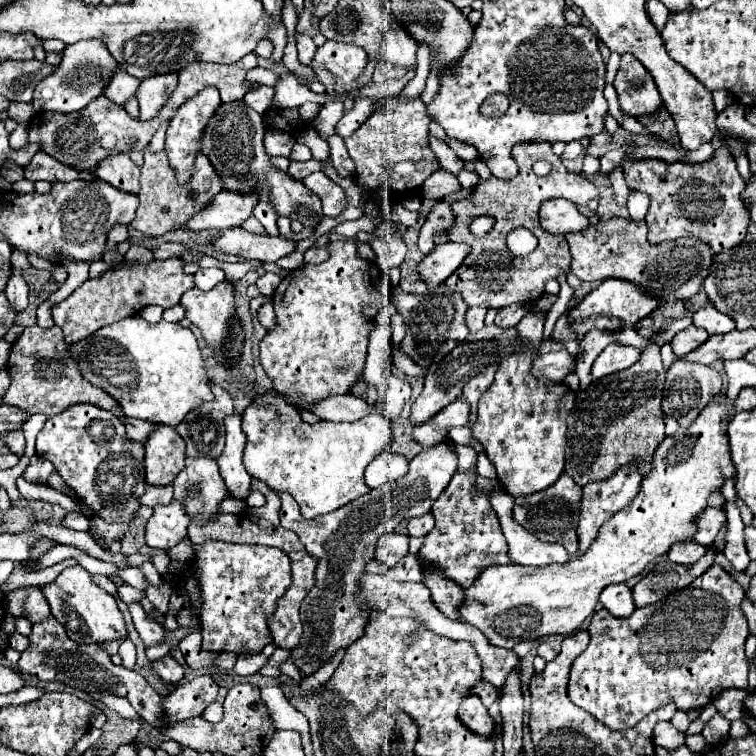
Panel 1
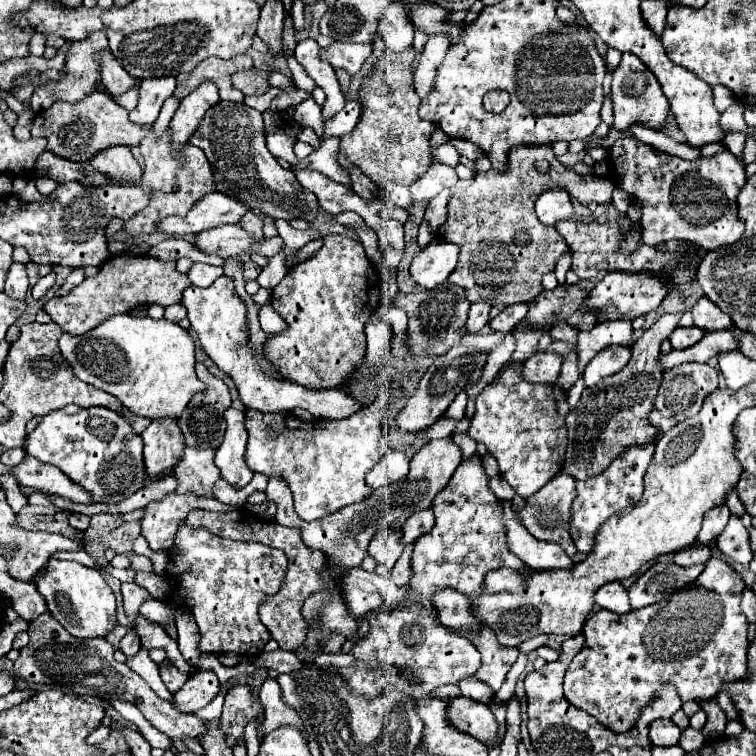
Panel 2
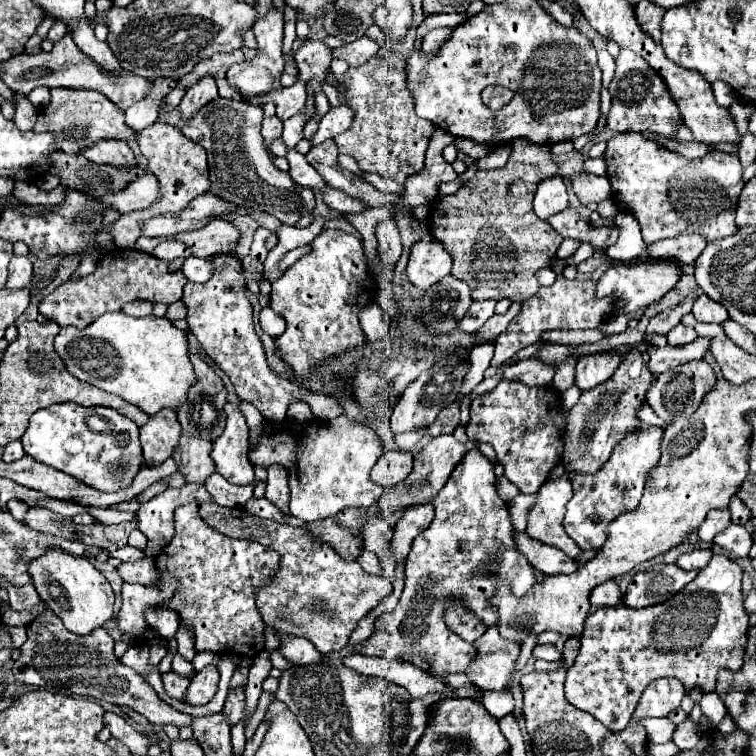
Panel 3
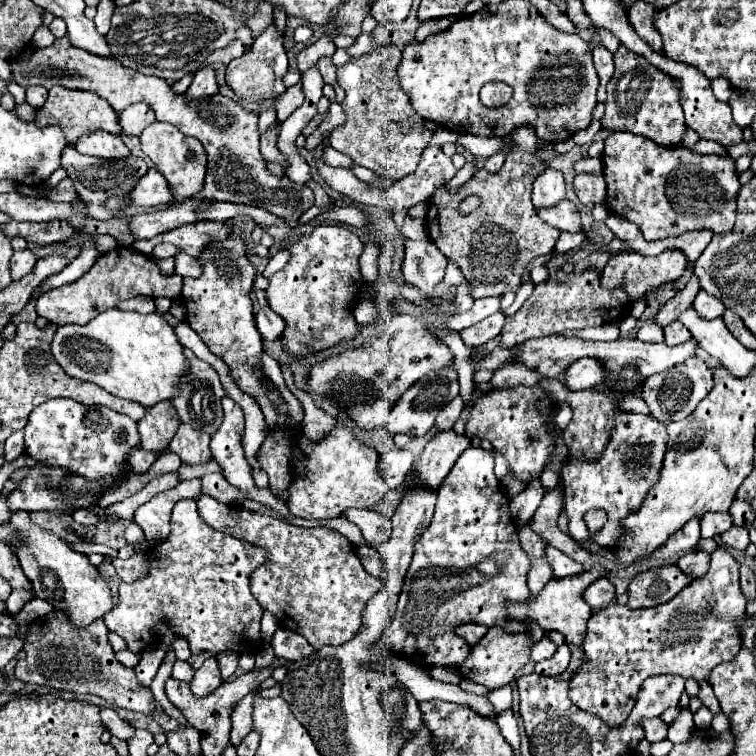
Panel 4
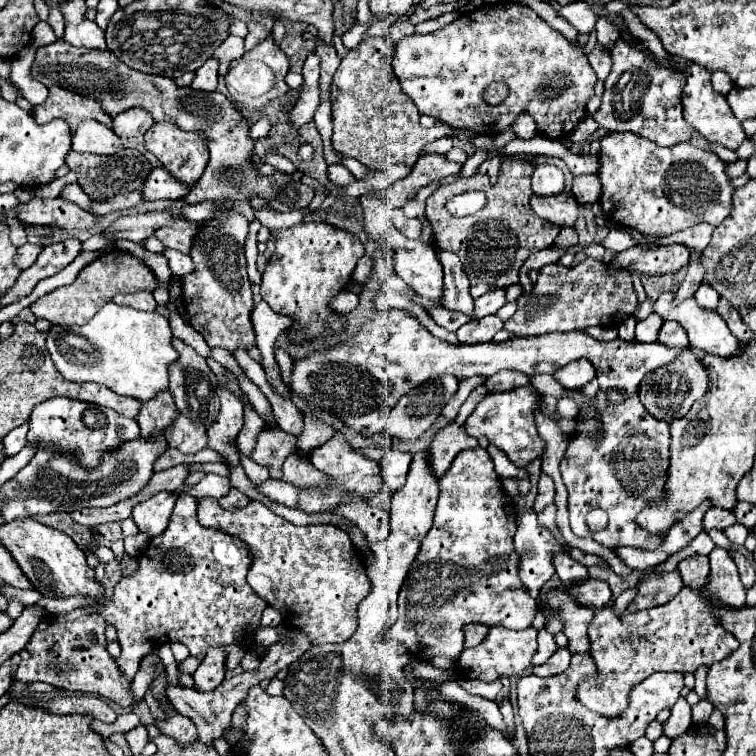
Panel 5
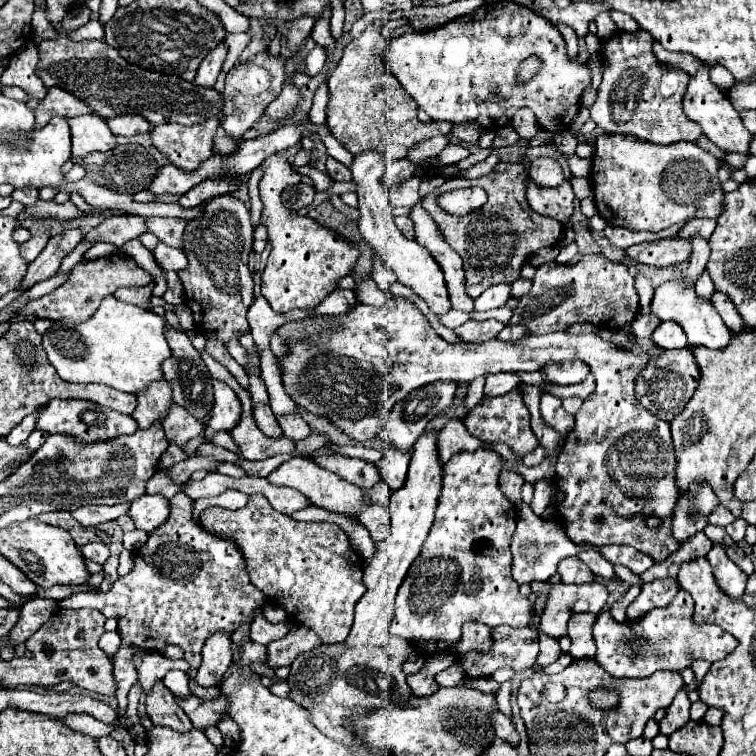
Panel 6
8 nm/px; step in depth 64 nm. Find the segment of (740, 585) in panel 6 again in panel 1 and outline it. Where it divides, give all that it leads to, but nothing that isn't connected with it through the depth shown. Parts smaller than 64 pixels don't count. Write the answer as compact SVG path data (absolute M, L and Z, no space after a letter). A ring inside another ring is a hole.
M712 564L680 592L656 604L636 608L628 618L616 618L606 608L598 610L588 624L590 644L574 660L570 670L570 700L608 728L628 730L664 702L672 700L678 710L704 708L726 688L748 688L748 658L744 650L748 622L740 610L742 598L744 588L722 566Z

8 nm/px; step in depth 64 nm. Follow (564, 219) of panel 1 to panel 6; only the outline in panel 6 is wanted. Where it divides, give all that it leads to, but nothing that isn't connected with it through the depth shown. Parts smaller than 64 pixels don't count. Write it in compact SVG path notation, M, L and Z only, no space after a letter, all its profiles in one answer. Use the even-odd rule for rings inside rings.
M550 156L534 158L532 168L530 168L530 176L540 186L558 186L564 182L564 174L562 174L560 164Z

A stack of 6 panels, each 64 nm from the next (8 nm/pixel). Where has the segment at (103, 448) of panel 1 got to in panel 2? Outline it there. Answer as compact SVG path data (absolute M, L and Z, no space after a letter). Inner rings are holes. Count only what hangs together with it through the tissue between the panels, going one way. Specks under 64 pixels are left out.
M68 404L60 410L44 414L40 416L38 426L26 436L24 450L36 460L60 468L68 478L72 478L74 482L84 486L88 492L92 492L96 502L116 504L144 486L146 470L144 470L144 460L142 460L142 438L132 432L132 426L124 420L120 412L114 412L108 408L100 408L100 406L82 408L76 404Z

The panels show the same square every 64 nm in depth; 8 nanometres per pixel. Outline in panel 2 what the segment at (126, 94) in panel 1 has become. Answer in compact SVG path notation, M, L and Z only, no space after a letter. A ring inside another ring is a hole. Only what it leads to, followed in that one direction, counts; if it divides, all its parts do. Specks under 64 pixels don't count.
M108 48L96 52L96 58L100 62L100 78L104 80L104 86L110 94L126 92L134 84L134 78L120 66Z

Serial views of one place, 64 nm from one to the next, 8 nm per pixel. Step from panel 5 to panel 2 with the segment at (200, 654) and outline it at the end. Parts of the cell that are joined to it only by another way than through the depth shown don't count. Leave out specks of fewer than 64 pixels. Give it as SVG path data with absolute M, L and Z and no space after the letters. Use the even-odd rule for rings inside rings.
M180 524L174 538L174 552L170 552L166 562L166 578L172 590L170 602L178 604L178 608L188 608L200 628L200 652L258 656L264 650L270 632L258 618L258 606L278 592L286 562L286 556L276 548L256 542L234 542L206 528ZM130 582L130 584L122 584L122 596L124 596L124 614L128 616L130 624L134 626L140 606L144 604L144 600L150 598L150 592L146 592L146 588Z

